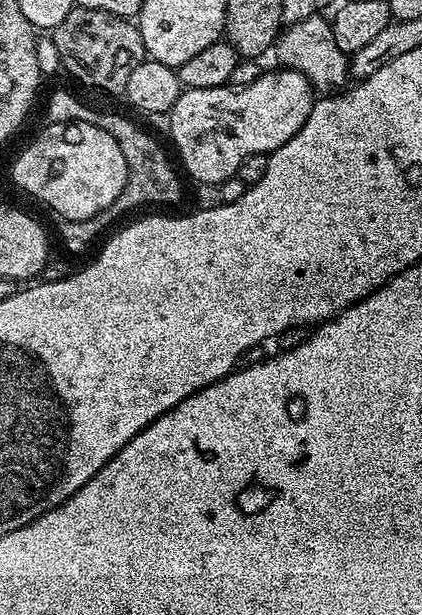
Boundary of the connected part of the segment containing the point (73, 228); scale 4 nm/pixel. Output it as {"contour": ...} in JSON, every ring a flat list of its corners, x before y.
{"contour":[[70,92,52,93,46,112,50,115,49,119,56,124,68,124,71,120,79,120,108,130,108,134,112,134,112,138,116,138,116,142,120,142,120,150,124,150,124,158,128,166,126,185,116,198,116,202,112,202,112,206,108,206,100,214,87,220,59,219,57,221,58,236,68,251,82,252,93,240,101,241,103,239,102,232,109,233,119,223,117,220,129,208,138,208,141,204,174,204,181,198,182,184,178,181,178,176,174,173,174,168,170,165,165,150,144,129,137,128,132,121,125,120,124,117,117,116,114,112,97,112,96,109,89,108,84,101,77,100]]}

